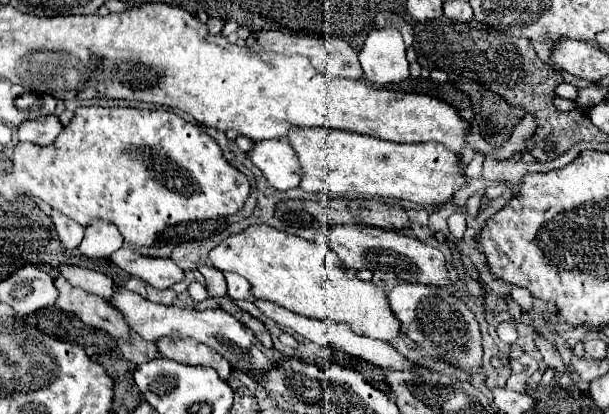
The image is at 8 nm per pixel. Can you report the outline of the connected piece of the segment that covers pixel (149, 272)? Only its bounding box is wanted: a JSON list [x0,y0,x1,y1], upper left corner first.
[110,247,184,289]

